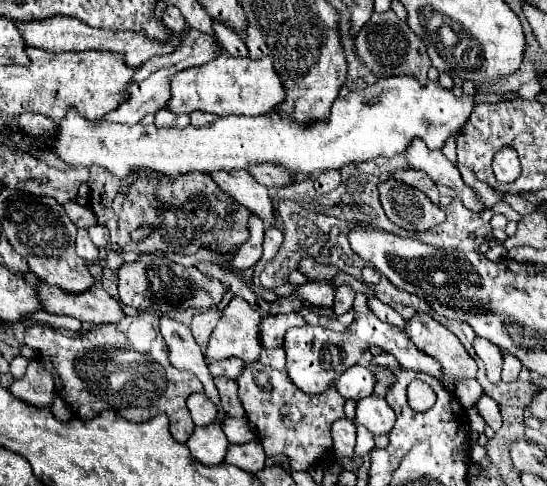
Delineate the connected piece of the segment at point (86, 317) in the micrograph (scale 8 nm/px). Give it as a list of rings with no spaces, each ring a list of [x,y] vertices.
[[[39,280],[35,292],[39,296],[43,310],[49,314],[73,316],[89,324],[121,322],[125,318],[123,306],[115,298],[111,298],[101,284],[93,286],[89,294],[65,294],[63,290],[57,290]]]

